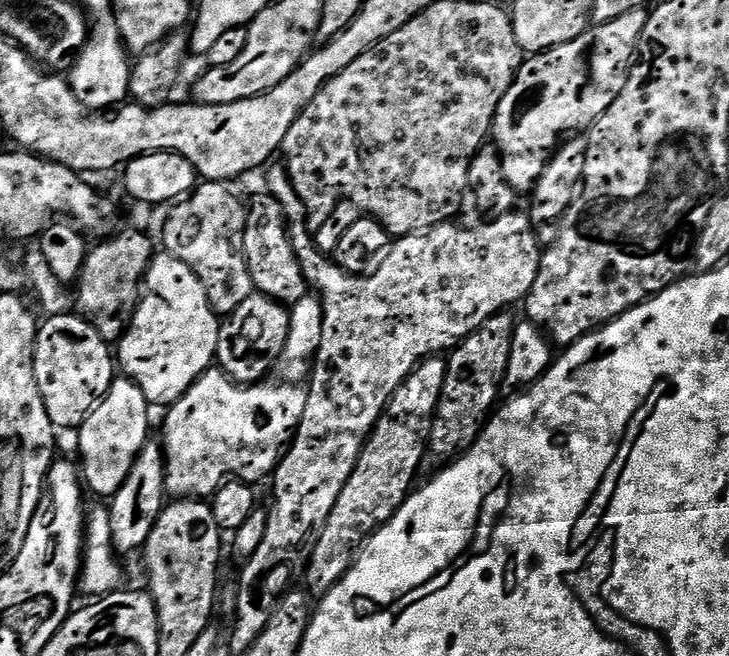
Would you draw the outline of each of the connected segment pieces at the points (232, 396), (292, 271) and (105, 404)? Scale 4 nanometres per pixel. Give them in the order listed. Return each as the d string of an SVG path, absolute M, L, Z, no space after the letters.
M213 366L207 372L203 372L198 379L192 383L190 390L186 390L186 394L179 402L171 405L167 409L168 417L164 420L164 440L162 439L162 447L164 450L164 487L167 495L172 498L211 498L215 496L217 490L224 485L225 480L235 478L245 482L257 482L265 476L271 477L276 471L277 464L280 463L281 456L287 452L292 439L296 436L298 426L302 422L302 414L306 410L306 398L308 397L307 387L301 386L296 382L281 382L279 379L265 378L260 383L249 384L247 386L238 384L220 370L219 367Z
M262 194L253 202L252 208L247 209L244 221L244 257L250 270L253 289L259 295L268 296L270 299L285 306L296 304L303 296L309 295L308 279L304 276L302 266L294 254L292 238L288 234L288 221L284 218L284 211L280 204L269 194Z
M113 379L108 393L100 399L96 409L78 429L81 460L79 463L82 465L82 480L89 493L97 492L104 498L111 498L122 486L122 482L126 482L130 466L134 466L142 446L150 440L148 411L148 400L133 380Z

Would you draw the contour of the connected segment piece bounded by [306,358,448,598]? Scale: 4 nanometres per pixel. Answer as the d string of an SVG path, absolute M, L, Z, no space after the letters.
M443 359L424 360L406 378L406 382L398 386L385 406L371 436L364 443L362 454L354 466L354 474L350 474L346 486L342 486L342 494L338 494L338 502L334 502L334 510L330 510L330 518L326 518L326 526L318 542L312 545L311 556L307 557L307 587L313 597L325 596L344 577L366 534L377 532L386 522L390 522L404 499L413 491L412 479L420 463L423 465L426 460L428 435L432 432L432 421L447 369Z

